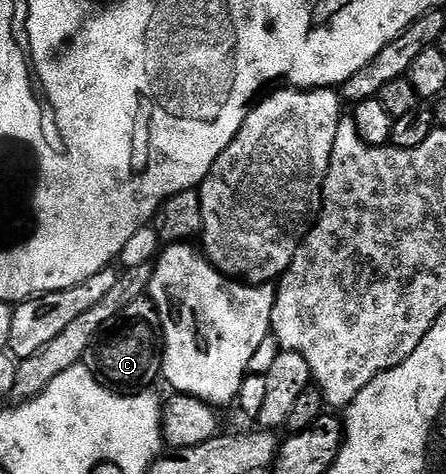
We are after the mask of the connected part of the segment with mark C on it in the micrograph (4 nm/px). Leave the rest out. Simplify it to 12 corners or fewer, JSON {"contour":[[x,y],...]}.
{"contour":[[144,297],[89,345],[88,369],[121,395],[163,373],[163,322]]}

